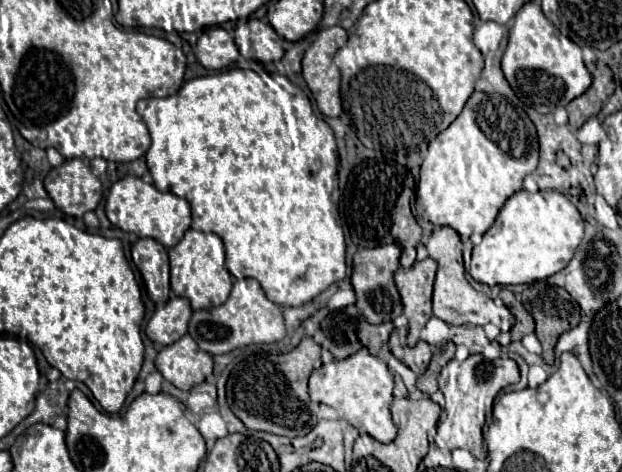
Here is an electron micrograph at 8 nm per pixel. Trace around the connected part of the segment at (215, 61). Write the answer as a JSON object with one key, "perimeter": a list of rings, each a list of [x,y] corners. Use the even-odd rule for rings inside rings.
{"perimeter":[[[208,28],[196,42],[194,54],[198,62],[208,70],[224,70],[238,58],[234,38],[224,28]]]}

